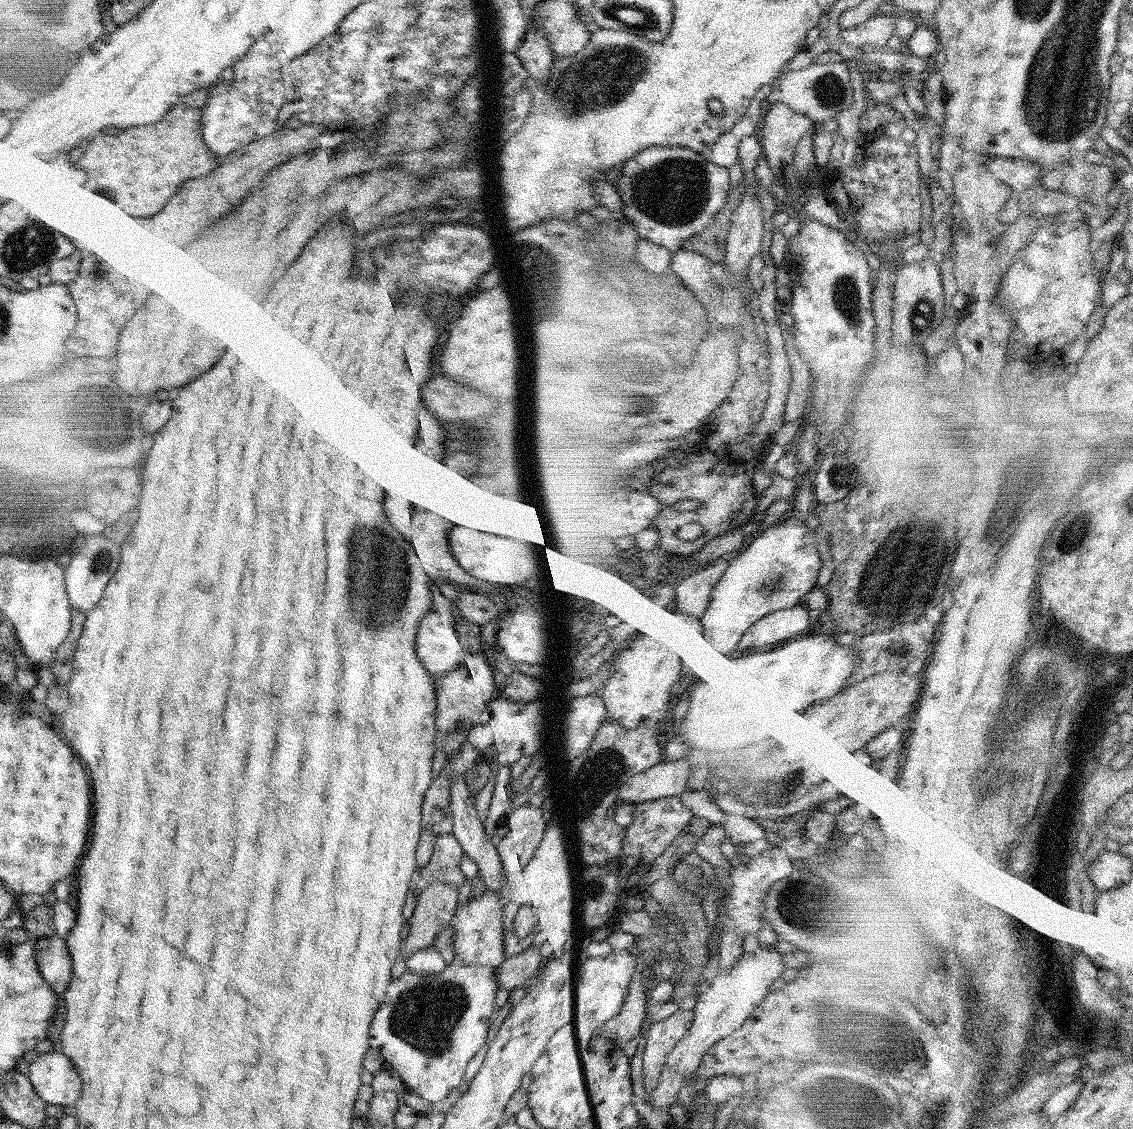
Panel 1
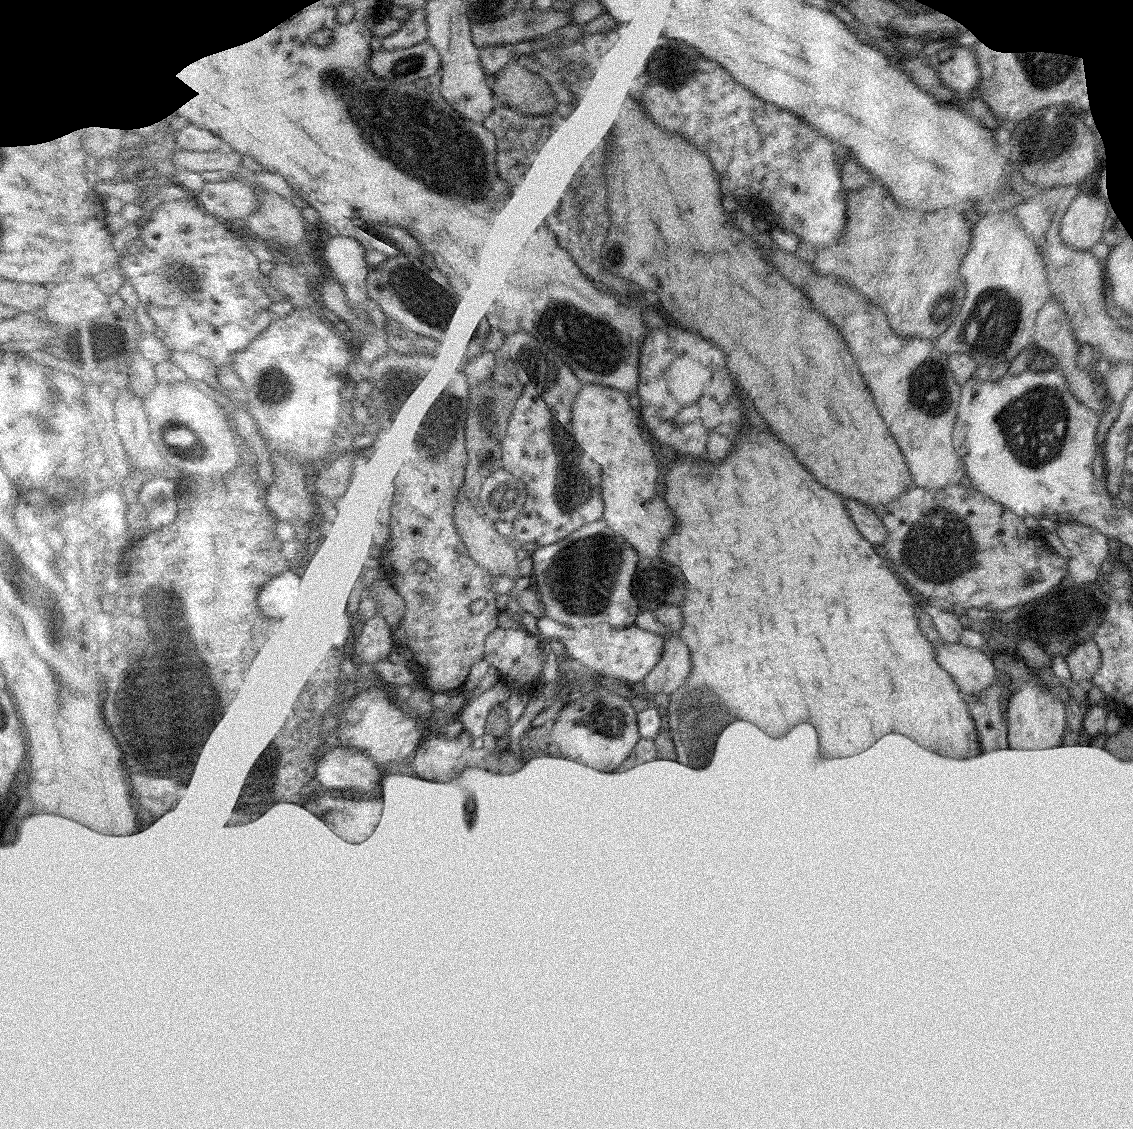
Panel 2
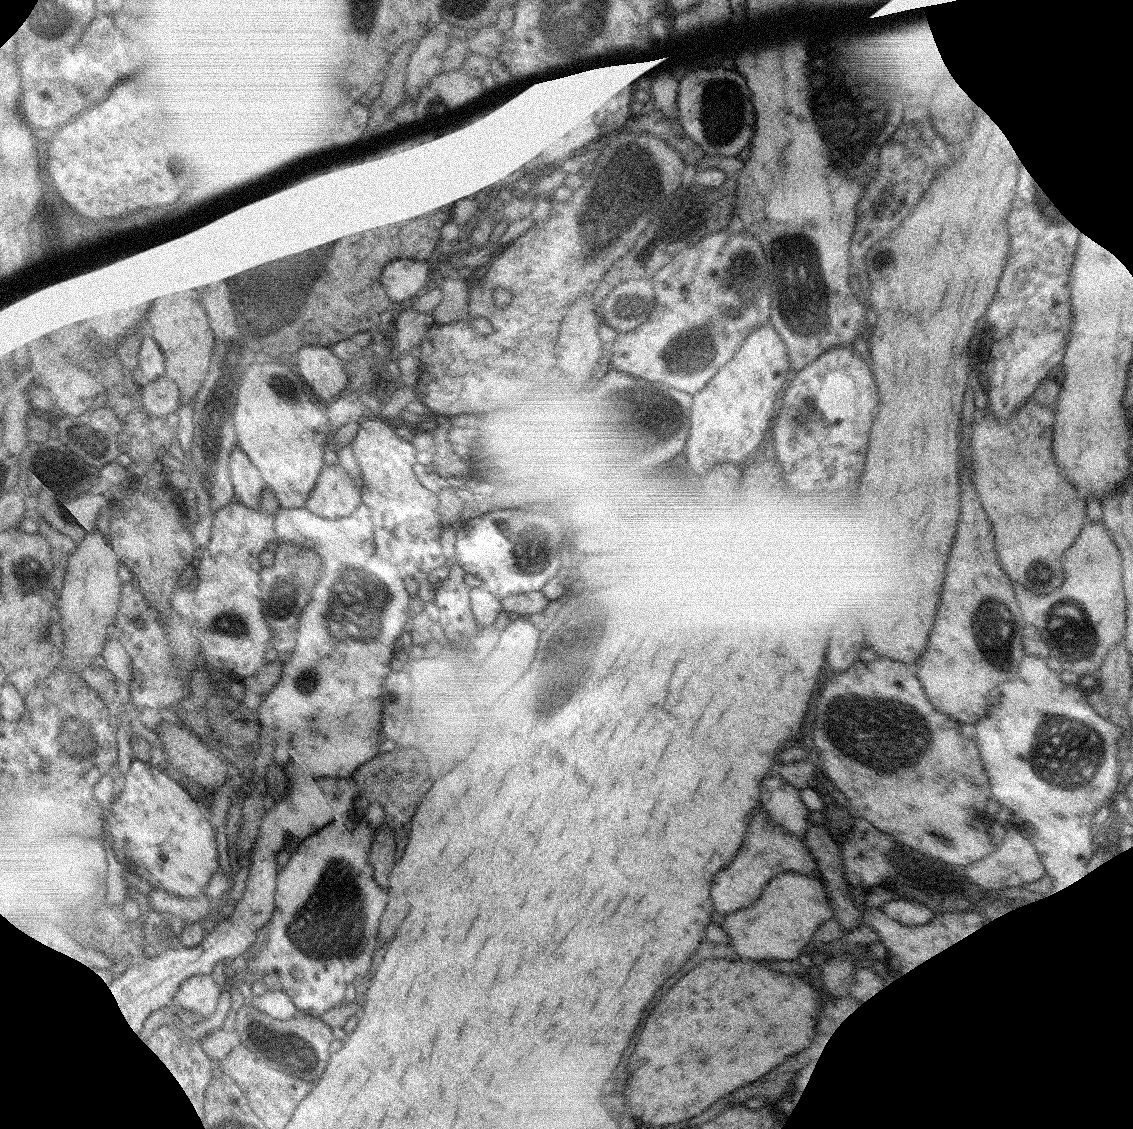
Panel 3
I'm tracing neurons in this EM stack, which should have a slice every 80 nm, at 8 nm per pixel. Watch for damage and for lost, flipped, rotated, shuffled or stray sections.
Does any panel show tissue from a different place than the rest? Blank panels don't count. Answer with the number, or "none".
none

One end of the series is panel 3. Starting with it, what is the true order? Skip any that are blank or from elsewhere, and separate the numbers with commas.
3, 2, 1

